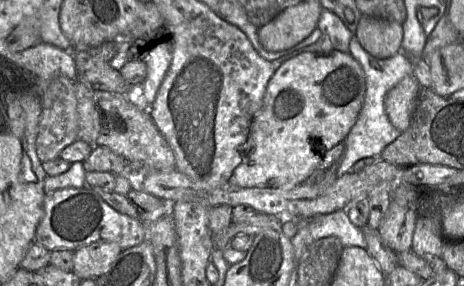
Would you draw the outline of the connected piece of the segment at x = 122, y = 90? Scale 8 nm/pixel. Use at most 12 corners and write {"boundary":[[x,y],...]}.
{"boundary":[[118,41],[72,46],[77,77],[92,90],[131,86],[110,66]]}

